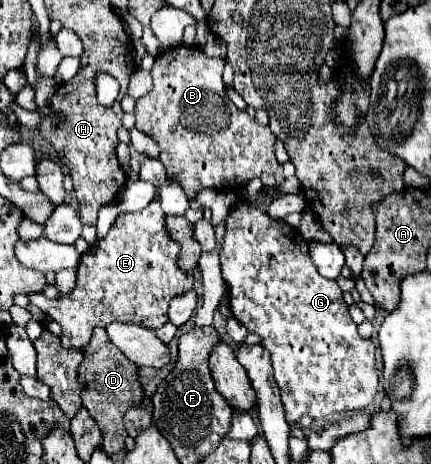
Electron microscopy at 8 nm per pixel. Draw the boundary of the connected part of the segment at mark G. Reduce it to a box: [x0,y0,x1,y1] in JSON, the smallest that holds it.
[220,201,378,425]

